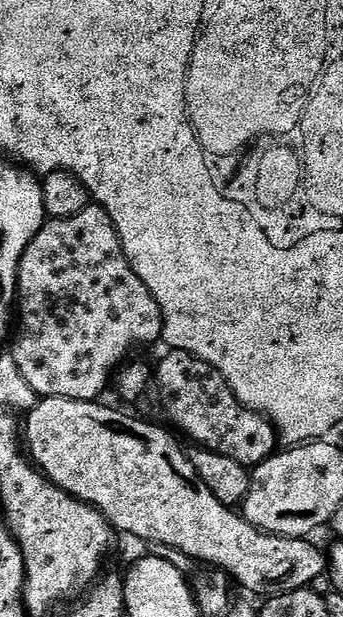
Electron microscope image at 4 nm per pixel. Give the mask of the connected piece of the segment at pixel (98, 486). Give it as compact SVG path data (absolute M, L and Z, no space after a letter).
M46 396L38 399L36 406L27 412L26 420L23 420L24 447L29 459L52 484L99 509L118 533L130 532L141 540L150 540L153 544L174 548L193 560L213 564L209 566L224 570L234 581L241 580L247 591L258 592L261 598L308 588L316 585L320 576L326 575L326 553L320 552L312 544L312 539L260 532L240 511L223 506L223 502L207 490L203 478L199 478L195 470L190 453L185 453L173 441L174 433L168 427L160 428L157 424L136 420L101 403Z

